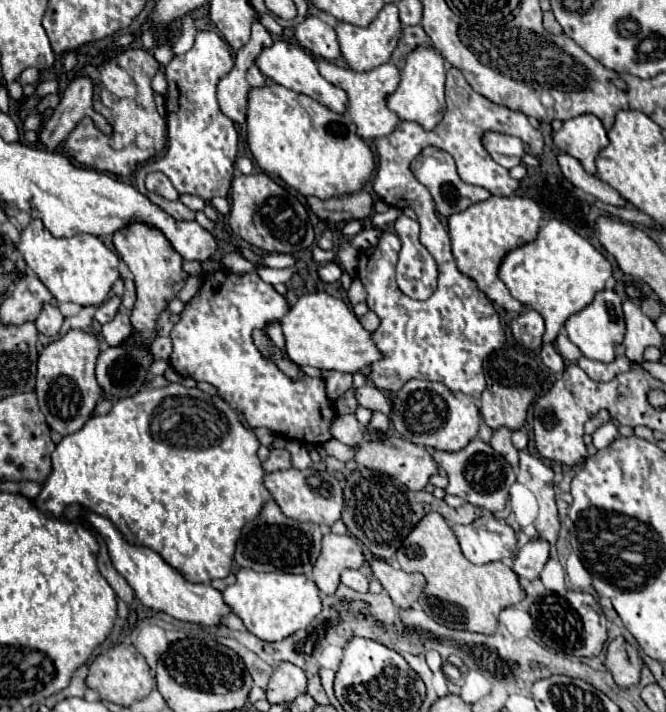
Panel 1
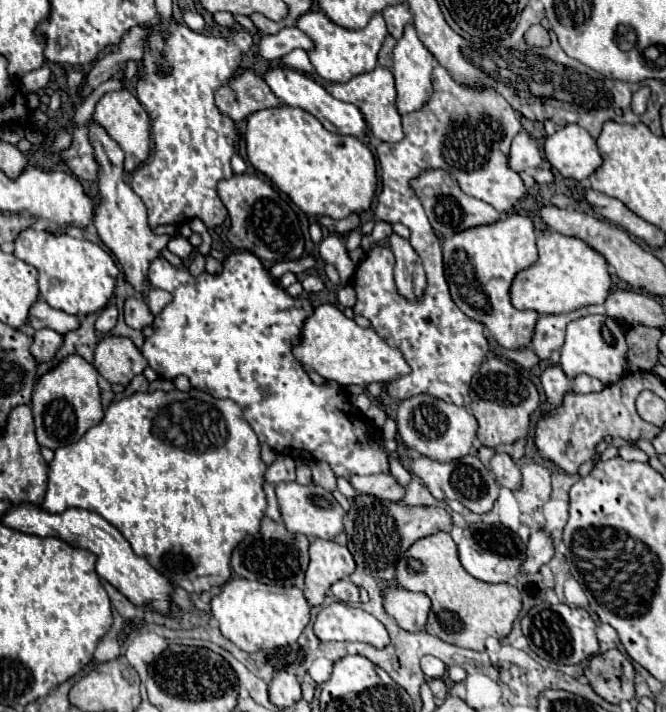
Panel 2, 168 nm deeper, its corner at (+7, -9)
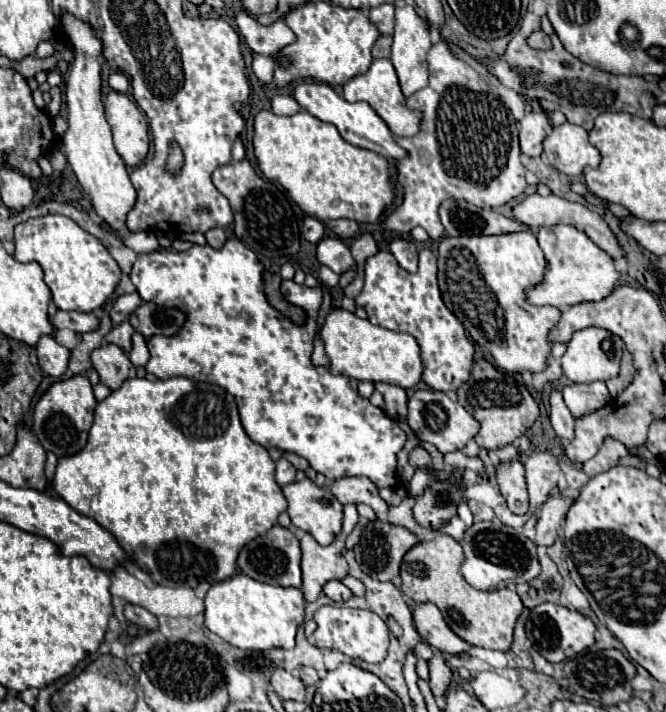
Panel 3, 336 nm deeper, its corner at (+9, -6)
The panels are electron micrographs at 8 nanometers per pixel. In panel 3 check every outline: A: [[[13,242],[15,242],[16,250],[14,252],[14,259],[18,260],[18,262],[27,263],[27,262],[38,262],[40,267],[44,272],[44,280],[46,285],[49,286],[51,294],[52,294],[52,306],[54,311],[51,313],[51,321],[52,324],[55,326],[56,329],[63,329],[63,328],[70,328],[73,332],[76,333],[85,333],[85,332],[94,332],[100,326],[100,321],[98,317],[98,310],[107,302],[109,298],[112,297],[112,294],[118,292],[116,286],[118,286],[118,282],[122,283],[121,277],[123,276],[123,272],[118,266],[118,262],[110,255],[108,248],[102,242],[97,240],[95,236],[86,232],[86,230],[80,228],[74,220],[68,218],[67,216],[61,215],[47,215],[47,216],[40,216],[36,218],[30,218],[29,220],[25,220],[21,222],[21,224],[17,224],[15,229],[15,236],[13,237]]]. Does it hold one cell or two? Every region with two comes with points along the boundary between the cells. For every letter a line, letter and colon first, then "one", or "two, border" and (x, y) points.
A: two, border (54, 310), (58, 308), (62, 310), (97, 312)

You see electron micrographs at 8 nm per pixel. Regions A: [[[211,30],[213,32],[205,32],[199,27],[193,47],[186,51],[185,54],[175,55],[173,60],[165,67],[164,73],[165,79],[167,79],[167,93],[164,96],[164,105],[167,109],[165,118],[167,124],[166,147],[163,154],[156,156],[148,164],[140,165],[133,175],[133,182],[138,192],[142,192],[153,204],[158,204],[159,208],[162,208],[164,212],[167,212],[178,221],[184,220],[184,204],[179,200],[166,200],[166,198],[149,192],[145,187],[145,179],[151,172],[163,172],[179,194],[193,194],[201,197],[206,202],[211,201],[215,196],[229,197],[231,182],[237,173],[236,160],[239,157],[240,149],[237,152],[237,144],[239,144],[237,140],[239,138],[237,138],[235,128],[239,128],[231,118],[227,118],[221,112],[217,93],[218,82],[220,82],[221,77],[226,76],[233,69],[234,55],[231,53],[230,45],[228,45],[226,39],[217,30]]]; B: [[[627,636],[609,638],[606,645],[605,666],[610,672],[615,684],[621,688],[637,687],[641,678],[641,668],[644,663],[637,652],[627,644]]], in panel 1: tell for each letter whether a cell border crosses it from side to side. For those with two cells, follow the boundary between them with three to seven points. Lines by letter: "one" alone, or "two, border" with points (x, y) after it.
A: one
B: one

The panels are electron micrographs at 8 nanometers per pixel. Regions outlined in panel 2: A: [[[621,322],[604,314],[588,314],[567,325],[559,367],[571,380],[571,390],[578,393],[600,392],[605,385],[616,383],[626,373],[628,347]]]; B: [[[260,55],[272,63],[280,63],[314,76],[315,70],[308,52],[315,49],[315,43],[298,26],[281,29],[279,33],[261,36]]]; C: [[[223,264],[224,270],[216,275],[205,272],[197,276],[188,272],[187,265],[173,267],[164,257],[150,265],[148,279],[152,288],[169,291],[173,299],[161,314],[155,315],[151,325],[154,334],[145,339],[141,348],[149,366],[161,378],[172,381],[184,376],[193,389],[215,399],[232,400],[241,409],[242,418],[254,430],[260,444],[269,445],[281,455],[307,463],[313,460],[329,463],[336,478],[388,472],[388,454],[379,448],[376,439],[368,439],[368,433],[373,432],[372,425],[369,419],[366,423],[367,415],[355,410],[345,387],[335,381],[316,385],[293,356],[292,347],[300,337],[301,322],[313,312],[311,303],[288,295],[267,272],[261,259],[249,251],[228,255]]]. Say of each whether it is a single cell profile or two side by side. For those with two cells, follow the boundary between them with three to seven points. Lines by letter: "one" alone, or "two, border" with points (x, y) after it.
A: two, border (572, 380), (578, 374), (584, 373), (597, 378), (604, 385)
B: two, border (307, 52), (298, 47), (294, 48), (285, 54), (279, 62)
C: one

